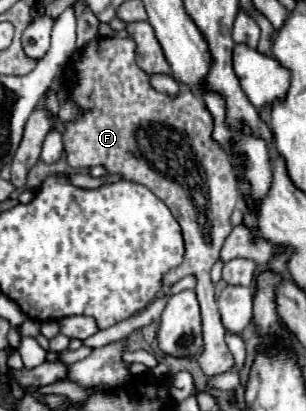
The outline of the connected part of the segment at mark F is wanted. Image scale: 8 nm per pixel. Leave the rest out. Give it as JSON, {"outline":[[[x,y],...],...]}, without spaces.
{"outline":[[[98,38],[80,48],[78,60],[70,62],[66,66],[64,86],[70,96],[80,108],[82,116],[74,122],[64,122],[64,152],[68,158],[68,164],[72,168],[92,168],[92,166],[104,166],[110,174],[120,174],[124,180],[138,182],[142,186],[148,186],[150,192],[154,192],[172,212],[172,216],[178,220],[186,254],[184,262],[168,272],[164,276],[164,286],[170,286],[184,276],[196,276],[196,296],[202,310],[202,332],[204,332],[204,352],[198,356],[200,368],[208,376],[224,374],[234,368],[234,358],[224,342],[224,326],[220,320],[216,296],[214,296],[214,284],[210,280],[210,268],[218,260],[218,254],[222,250],[222,244],[226,236],[230,234],[230,214],[236,208],[240,200],[238,192],[238,178],[230,164],[230,158],[222,152],[222,148],[210,138],[212,132],[212,116],[204,106],[204,100],[194,96],[186,86],[180,90],[176,98],[170,98],[168,94],[160,94],[152,88],[150,78],[146,72],[142,72],[136,64],[136,44],[130,38]]]}

